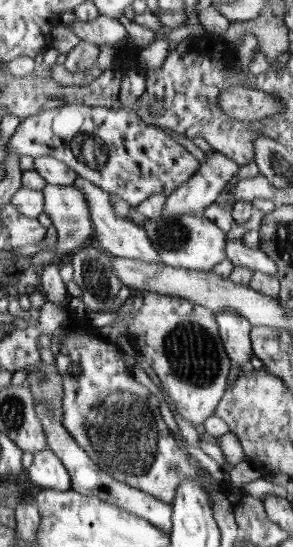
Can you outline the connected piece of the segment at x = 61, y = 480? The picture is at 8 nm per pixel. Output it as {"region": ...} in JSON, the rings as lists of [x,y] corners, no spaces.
{"region":[[[51,449],[35,452],[31,466],[25,472],[42,489],[60,491],[71,489],[70,474]]]}

